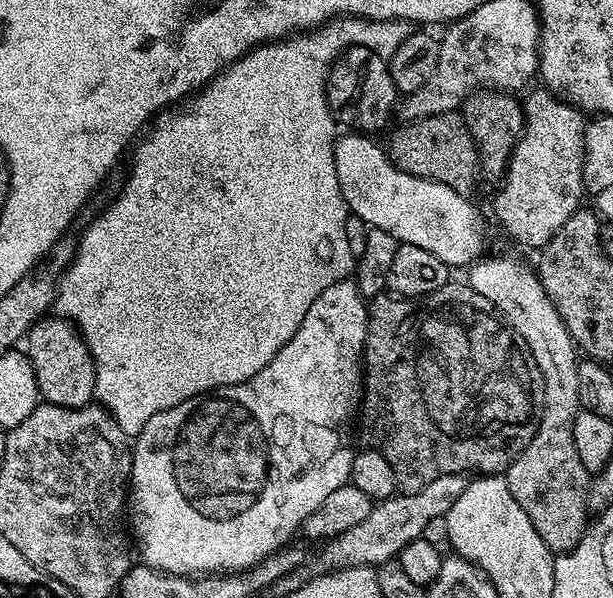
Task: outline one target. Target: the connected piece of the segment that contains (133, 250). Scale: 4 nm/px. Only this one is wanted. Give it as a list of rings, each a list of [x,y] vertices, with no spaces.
[[[338,16],[324,26],[308,31],[307,38],[318,42],[324,49],[323,52],[301,50],[300,44],[293,42],[292,37],[256,46],[238,62],[226,66],[188,103],[190,106],[186,110],[174,109],[172,112],[162,113],[152,123],[153,131],[136,143],[138,146],[133,154],[133,167],[129,170],[129,183],[122,188],[121,195],[86,228],[81,243],[76,243],[73,261],[57,282],[55,303],[56,313],[75,323],[91,352],[95,364],[96,401],[113,415],[113,419],[127,436],[136,436],[145,427],[147,420],[151,420],[151,416],[155,416],[160,410],[175,408],[175,404],[179,404],[181,400],[191,400],[209,390],[246,382],[251,376],[255,376],[255,372],[271,364],[279,348],[283,348],[283,344],[287,344],[287,340],[295,336],[299,324],[303,324],[303,316],[307,316],[307,308],[315,304],[319,292],[331,288],[331,284],[346,281],[354,273],[355,259],[347,244],[345,227],[345,221],[350,215],[349,206],[343,200],[333,159],[333,143],[338,137],[339,129],[333,123],[332,112],[325,109],[325,84],[329,81],[330,66],[350,46],[373,50],[381,58],[388,60],[392,58],[395,48],[399,48],[399,44],[407,40],[410,32],[411,26],[407,22],[370,22],[368,18]]]

